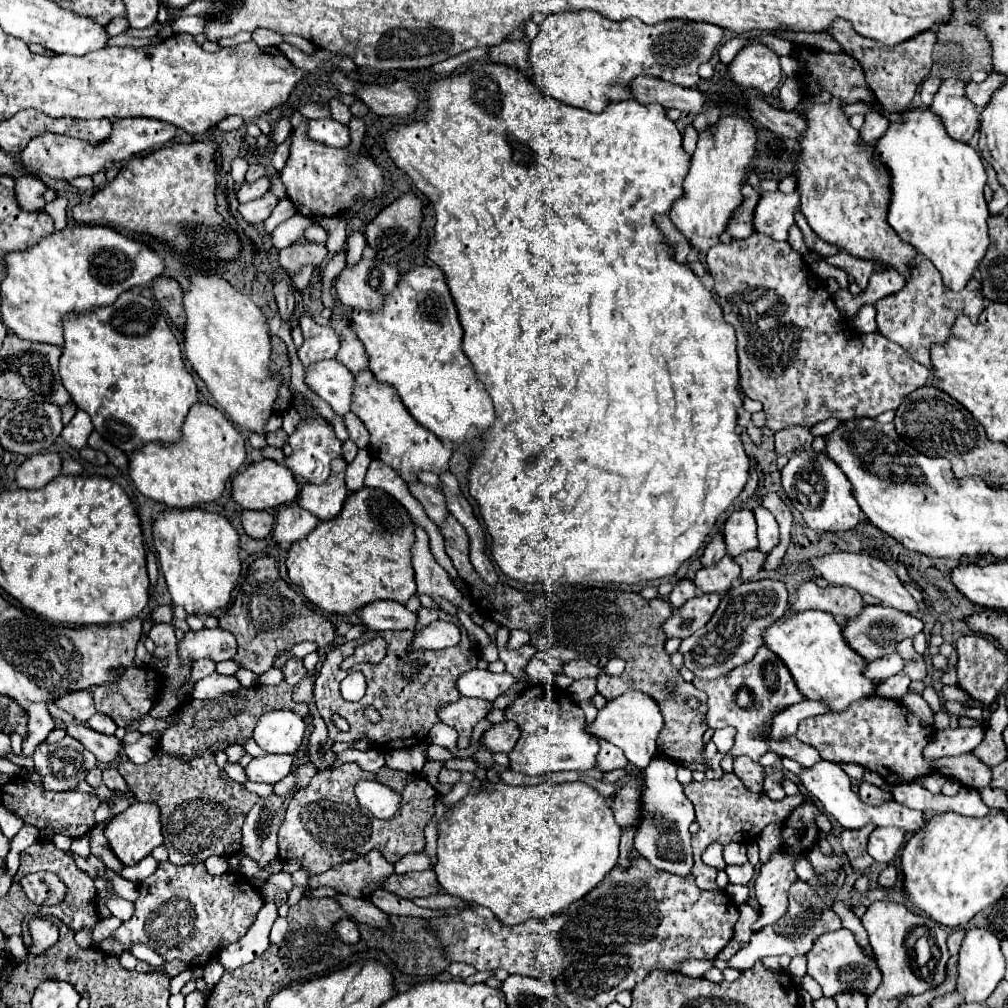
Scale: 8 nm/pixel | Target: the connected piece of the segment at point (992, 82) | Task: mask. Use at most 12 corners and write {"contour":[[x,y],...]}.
{"contour":[[991,73],[983,83],[965,85],[965,97],[981,111],[1003,81]]}

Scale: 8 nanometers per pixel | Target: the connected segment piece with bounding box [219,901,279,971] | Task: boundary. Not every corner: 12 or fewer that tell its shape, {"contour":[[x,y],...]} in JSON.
{"contour":[[267,901],[243,939],[219,953],[227,971],[251,963],[269,947],[277,919],[275,901]]}

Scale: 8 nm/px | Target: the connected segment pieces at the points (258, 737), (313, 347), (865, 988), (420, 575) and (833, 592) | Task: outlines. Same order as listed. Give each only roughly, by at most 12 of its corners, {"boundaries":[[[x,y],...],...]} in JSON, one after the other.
{"boundaries":[[[289,709],[265,713],[253,733],[267,753],[297,753],[307,725]],[[301,317],[305,343],[297,355],[305,367],[337,355],[331,325]],[[849,929],[825,933],[807,953],[823,997],[873,995],[875,955]],[[417,527],[413,567],[417,591],[439,595],[471,615],[473,601],[455,589]],[[813,581],[797,587],[793,615],[819,609],[839,619],[855,619],[865,607],[849,587]]]}

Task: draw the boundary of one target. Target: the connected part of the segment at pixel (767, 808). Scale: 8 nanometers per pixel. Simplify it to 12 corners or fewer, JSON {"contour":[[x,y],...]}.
{"contour":[[735,773],[691,781],[693,877],[715,891],[717,869],[701,861],[709,843],[747,843],[783,823],[803,793],[781,801],[749,791]]}

